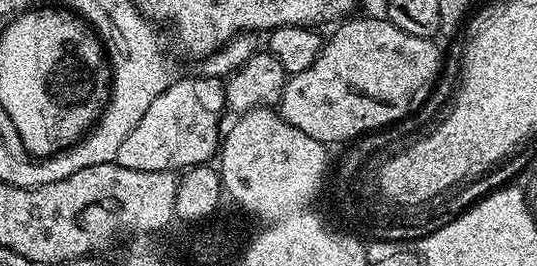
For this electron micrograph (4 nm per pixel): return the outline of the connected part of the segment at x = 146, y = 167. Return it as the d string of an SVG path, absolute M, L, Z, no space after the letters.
M198 75L199 77L183 77L172 80L153 103L141 115L141 123L125 135L121 148L117 150L115 164L121 167L129 167L129 171L186 171L193 165L201 165L210 162L216 156L221 144L221 129L219 131L219 120L227 109L227 91L224 82L218 77L210 75Z

